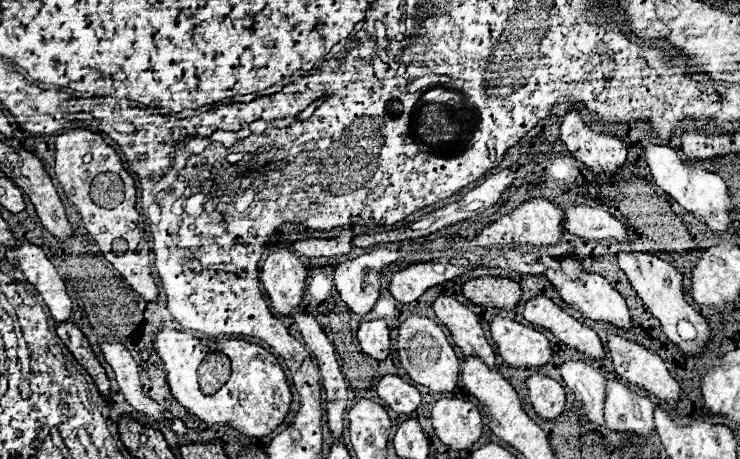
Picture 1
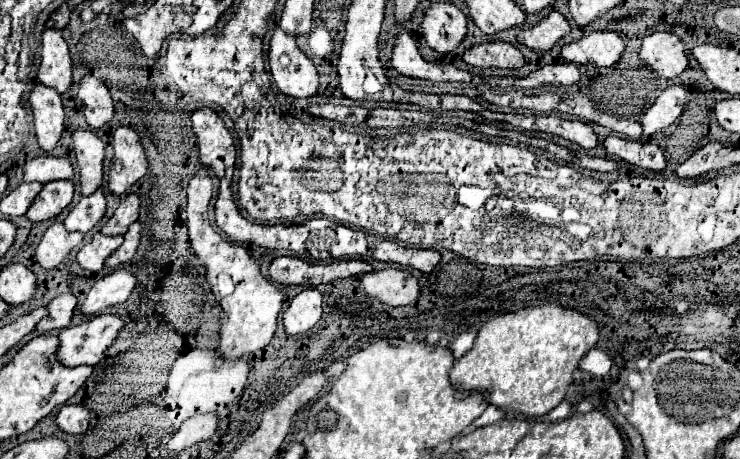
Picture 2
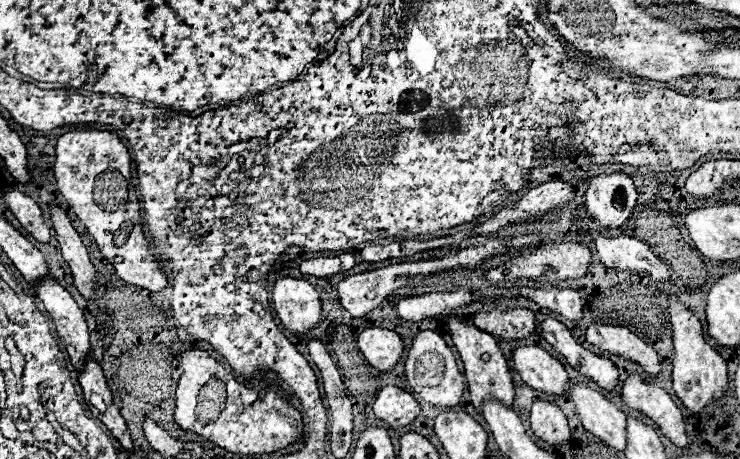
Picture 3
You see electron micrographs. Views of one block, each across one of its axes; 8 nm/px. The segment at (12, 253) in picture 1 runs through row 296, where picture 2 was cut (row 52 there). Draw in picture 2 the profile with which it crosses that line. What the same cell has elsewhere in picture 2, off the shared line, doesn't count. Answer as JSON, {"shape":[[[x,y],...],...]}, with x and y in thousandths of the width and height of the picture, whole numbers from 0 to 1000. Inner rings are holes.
{"shape":[[[68,61],[57,74],[57,139],[51,153],[51,174],[81,205],[97,187],[97,126],[92,96],[81,70]]]}

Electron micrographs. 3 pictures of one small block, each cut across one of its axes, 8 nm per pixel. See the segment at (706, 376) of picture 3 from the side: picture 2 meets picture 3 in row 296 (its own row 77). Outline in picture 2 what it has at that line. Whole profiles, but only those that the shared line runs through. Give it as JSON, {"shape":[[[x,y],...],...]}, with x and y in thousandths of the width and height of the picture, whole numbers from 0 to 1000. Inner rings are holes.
{"shape":[[[884,70],[868,87],[865,126],[897,170],[914,170],[930,148],[924,92],[905,70]]]}

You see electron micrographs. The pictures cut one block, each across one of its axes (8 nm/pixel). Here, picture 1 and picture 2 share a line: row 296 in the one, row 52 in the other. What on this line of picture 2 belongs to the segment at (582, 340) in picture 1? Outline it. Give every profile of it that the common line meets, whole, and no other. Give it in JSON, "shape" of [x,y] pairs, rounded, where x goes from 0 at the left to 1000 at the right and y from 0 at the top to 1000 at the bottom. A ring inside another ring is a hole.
{"shape":[[[743,26],[741,39],[727,48],[716,65],[703,65],[700,70],[700,92],[714,100],[716,109],[727,113],[730,122],[738,118],[754,87],[770,74],[770,52],[757,26]]]}

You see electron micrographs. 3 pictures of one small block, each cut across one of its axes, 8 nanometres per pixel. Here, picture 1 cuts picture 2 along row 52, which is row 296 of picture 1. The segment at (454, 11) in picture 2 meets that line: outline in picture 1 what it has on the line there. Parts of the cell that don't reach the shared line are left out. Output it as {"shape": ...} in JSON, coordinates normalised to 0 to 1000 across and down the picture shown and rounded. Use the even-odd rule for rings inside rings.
{"shape":[[[595,641],[586,658],[586,680],[597,706],[608,719],[614,749],[627,767],[627,776],[646,776],[659,802],[668,802],[668,763],[659,749],[646,688],[616,649]]]}

